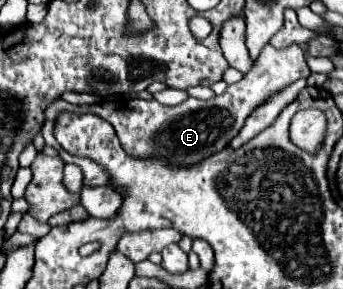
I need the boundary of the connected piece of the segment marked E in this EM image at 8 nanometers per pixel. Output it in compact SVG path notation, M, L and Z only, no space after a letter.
M297 43L285 47L285 49L275 49L273 45L265 45L257 63L253 69L243 75L243 79L235 85L229 85L223 95L217 95L211 101L199 101L189 97L181 105L167 107L157 103L155 99L151 101L141 101L141 99L113 99L113 101L101 101L93 105L71 105L63 99L55 99L51 107L45 109L45 123L43 123L43 137L45 143L51 145L63 163L75 163L83 171L83 185L87 187L99 187L107 185L107 171L101 171L97 163L91 163L89 159L75 159L67 155L55 141L51 127L53 119L57 117L59 111L79 111L79 113L97 113L105 121L109 121L121 141L121 147L135 155L135 157L147 157L149 153L163 155L167 161L173 163L197 163L199 159L205 159L207 155L213 155L215 151L221 151L229 141L233 139L235 133L239 133L239 127L243 127L243 121L247 115L267 99L267 95L273 95L275 91L281 91L283 87L291 85L295 79L309 77L309 67L305 63L305 49Z

